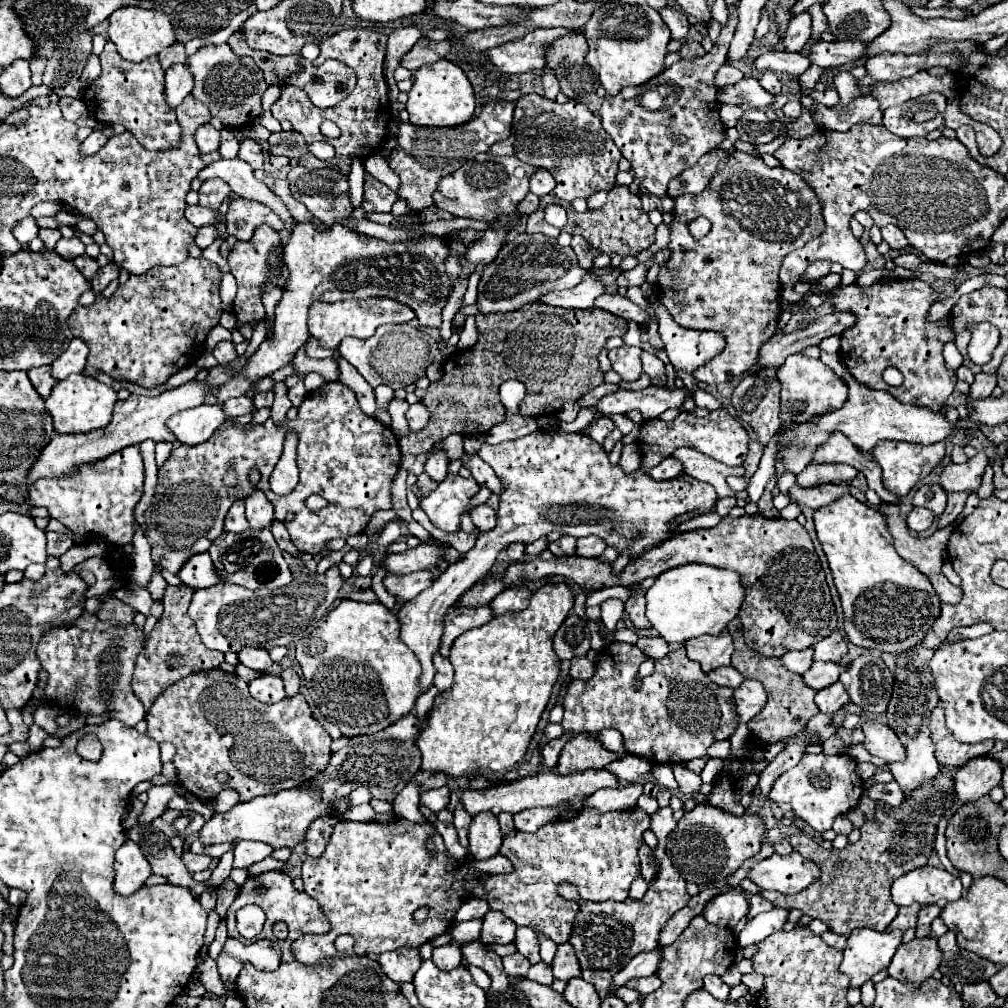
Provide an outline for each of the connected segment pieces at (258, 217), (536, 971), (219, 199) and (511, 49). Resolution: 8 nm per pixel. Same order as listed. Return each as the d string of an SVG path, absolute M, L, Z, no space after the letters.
M236 196L230 202L228 214L226 214L228 234L232 234L238 240L250 240L254 230L262 224L268 224L274 230L282 230L280 216L272 212L266 204L256 200L246 200L240 196Z
M546 962L532 964L532 968L530 968L530 972L528 972L528 978L530 978L530 980L536 980L536 982L542 982L542 984L552 984L552 980L554 980L552 968L550 968Z
M220 178L206 180L198 190L200 204L206 206L206 208L212 208L212 210L216 210L226 200L228 194L230 194L230 186Z
M548 28L548 30L534 30L524 38L512 40L508 44L496 46L484 52L486 60L490 60L498 70L506 74L542 70L544 64L544 48L556 38L570 30L566 28Z

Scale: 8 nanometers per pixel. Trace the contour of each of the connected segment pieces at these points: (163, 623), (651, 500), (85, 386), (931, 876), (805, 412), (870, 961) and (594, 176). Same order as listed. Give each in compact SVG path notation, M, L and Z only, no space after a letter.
M168 586L166 588L164 598L162 598L164 614L158 618L154 630L148 634L146 648L140 654L140 660L136 662L132 688L134 688L136 696L142 700L146 710L150 710L150 706L158 698L158 694L164 692L170 684L178 682L180 678L188 676L190 672L218 668L224 662L222 652L208 650L202 644L202 640L200 640L200 636L196 632L196 626L188 618L188 604L192 600L192 594L194 594L194 588L188 588L188 586L182 586L182 588Z
M536 430L528 436L506 440L496 446L484 442L478 454L492 466L498 480L504 484L496 526L482 532L462 562L450 564L432 588L420 592L420 596L404 604L396 614L402 624L402 640L408 648L412 648L422 664L422 690L432 686L432 678L436 674L432 656L440 646L444 614L458 596L474 584L474 580L480 580L490 572L502 548L512 542L530 544L550 532L562 532L576 538L594 534L606 540L608 546L616 546L618 552L636 548L636 552L632 552L632 556L636 556L644 552L644 548L652 548L652 544L666 540L672 534L668 530L668 522L678 514L692 510L702 514L716 504L712 484L690 476L656 482L642 470L626 474L620 464L610 462L610 454L602 444L580 432L568 434L558 430Z
M72 374L66 380L60 380L52 388L50 398L46 400L46 410L52 414L54 430L58 434L86 434L108 426L116 400L118 400L118 392L114 388L98 382L92 376Z
M934 866L916 868L900 876L892 884L892 900L898 906L910 906L918 902L922 906L936 904L938 900L958 900L962 894L960 878Z
M792 354L778 368L778 380L782 382L782 396L780 396L780 418L782 428L786 424L806 422L816 414L826 412L828 408L840 408L846 400L846 382L838 378L822 360L814 360L802 354Z
M872 928L852 930L840 972L850 976L850 986L862 986L876 972L888 968L896 948L902 942L900 930L876 932Z
M526 94L516 102L510 136L496 142L488 152L496 156L516 156L530 166L548 168L556 180L556 196L566 202L588 198L598 190L610 190L616 184L618 160L622 158L614 140L602 128L600 118L596 118L586 104L576 100L558 104L538 94Z

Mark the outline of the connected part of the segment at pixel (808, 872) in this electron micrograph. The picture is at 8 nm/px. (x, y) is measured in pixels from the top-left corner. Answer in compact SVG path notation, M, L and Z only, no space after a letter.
M794 850L788 856L772 854L762 860L748 872L748 878L756 882L760 890L798 894L820 878L820 866Z

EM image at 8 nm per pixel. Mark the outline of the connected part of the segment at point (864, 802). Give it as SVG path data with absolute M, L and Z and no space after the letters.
M863 794L860 798L858 808L864 812L864 815L867 819L875 821L875 802L870 799L866 794Z

